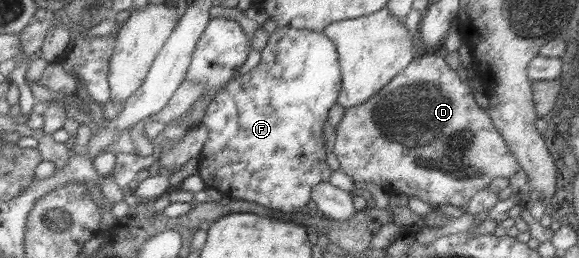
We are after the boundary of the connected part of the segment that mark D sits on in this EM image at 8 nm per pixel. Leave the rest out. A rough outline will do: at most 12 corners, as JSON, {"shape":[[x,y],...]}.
{"shape":[[436,52],[346,109],[355,182],[466,205],[521,168]]}

